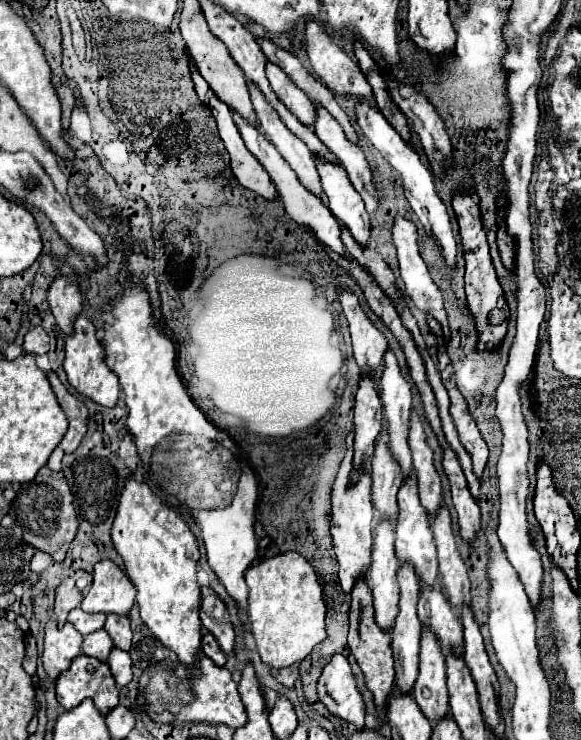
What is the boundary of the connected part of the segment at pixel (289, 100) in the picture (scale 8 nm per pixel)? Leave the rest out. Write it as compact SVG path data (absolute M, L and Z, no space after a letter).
M267 63L265 67L267 71L267 79L271 83L271 89L275 91L277 99L303 123L303 125L313 125L313 101L301 91L297 89L297 85L293 85L293 81L289 81L289 77L285 77L285 71L273 63Z

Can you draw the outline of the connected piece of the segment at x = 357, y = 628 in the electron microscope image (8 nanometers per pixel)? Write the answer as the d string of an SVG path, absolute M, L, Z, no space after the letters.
M357 581L351 593L351 627L349 627L349 647L351 653L355 655L369 691L375 695L375 705L377 705L377 719L385 717L385 703L387 697L391 695L393 689L393 679L395 679L395 669L393 669L393 653L391 653L391 633L387 629L381 629L375 623L375 611L373 611L373 595L367 585L367 581Z

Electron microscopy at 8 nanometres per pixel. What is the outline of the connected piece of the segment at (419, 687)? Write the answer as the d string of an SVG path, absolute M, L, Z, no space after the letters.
M431 629L421 631L419 675L413 687L413 697L429 721L439 721L447 715L447 685L445 685L445 653Z

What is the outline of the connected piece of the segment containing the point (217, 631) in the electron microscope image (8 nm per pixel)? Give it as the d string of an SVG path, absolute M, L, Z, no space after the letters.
M201 611L201 621L203 621L203 627L205 631L209 631L211 635L215 635L217 643L221 645L221 649L227 653L227 655L235 655L235 629L233 625L227 621L227 615L223 619L211 619L205 611Z

